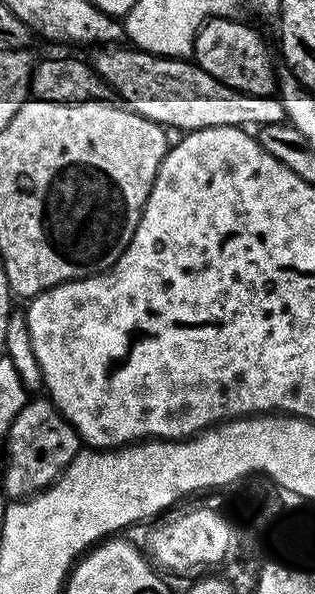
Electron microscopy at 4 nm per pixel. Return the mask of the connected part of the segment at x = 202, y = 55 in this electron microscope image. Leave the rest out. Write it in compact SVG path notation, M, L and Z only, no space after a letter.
M224 16L206 21L195 34L193 63L200 65L205 72L212 74L212 78L224 82L224 86L228 86L232 90L240 90L244 94L253 96L275 95L278 86L278 72L276 67L274 68L273 58L270 57L270 48L248 25L241 24L238 20L240 19Z

